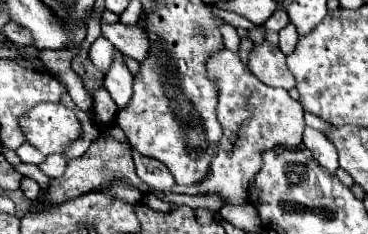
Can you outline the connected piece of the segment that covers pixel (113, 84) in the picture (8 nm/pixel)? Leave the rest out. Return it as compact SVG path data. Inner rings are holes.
M114 50L112 64L110 64L108 72L106 72L104 86L110 92L112 100L116 102L116 108L118 110L122 110L124 106L128 106L128 102L132 98L132 82L134 82L134 76L126 68L122 52L120 50Z

